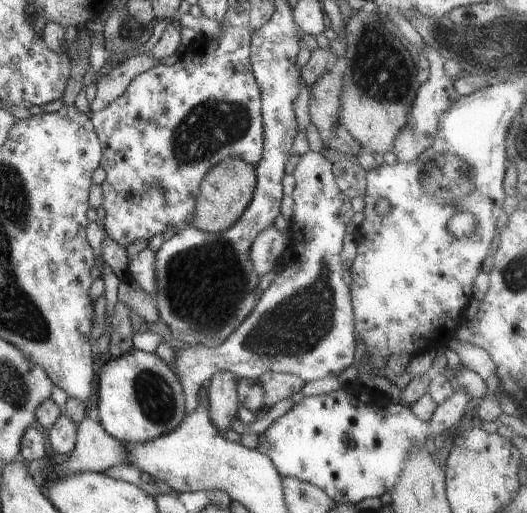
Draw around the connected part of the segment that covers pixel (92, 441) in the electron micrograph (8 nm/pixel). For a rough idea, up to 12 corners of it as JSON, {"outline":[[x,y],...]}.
{"outline":[[99,422],[77,423],[69,459],[57,476],[129,464],[125,445]]}

